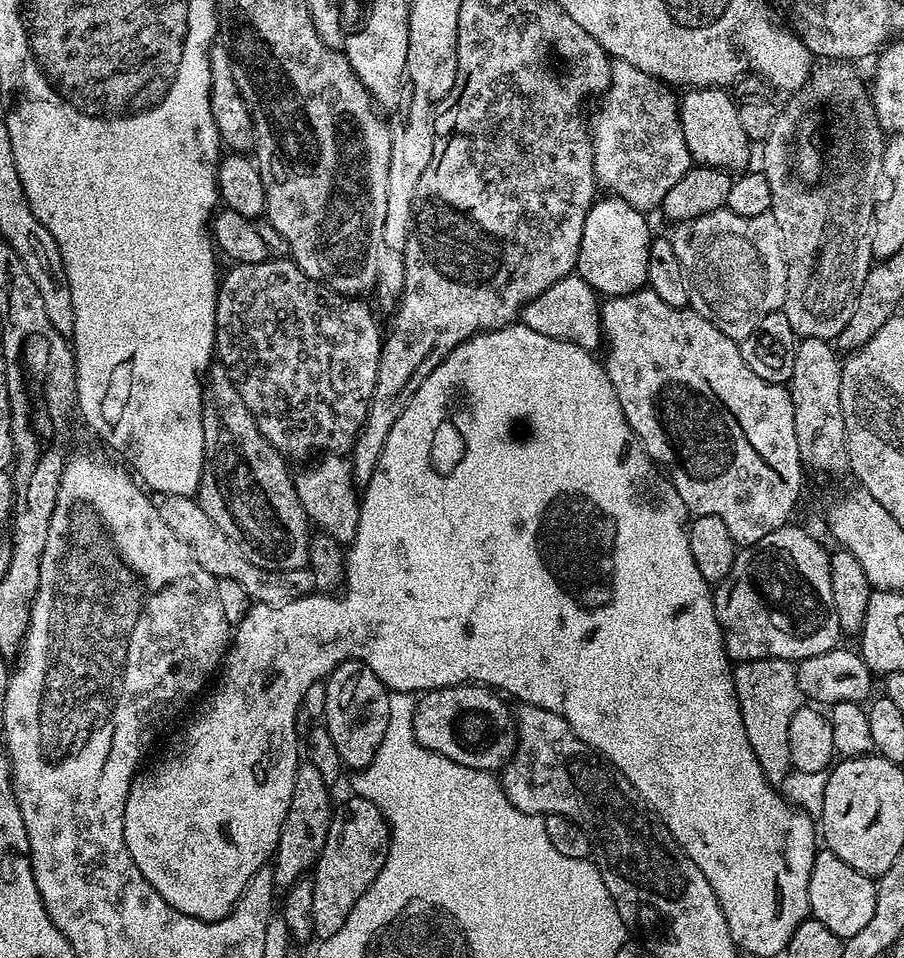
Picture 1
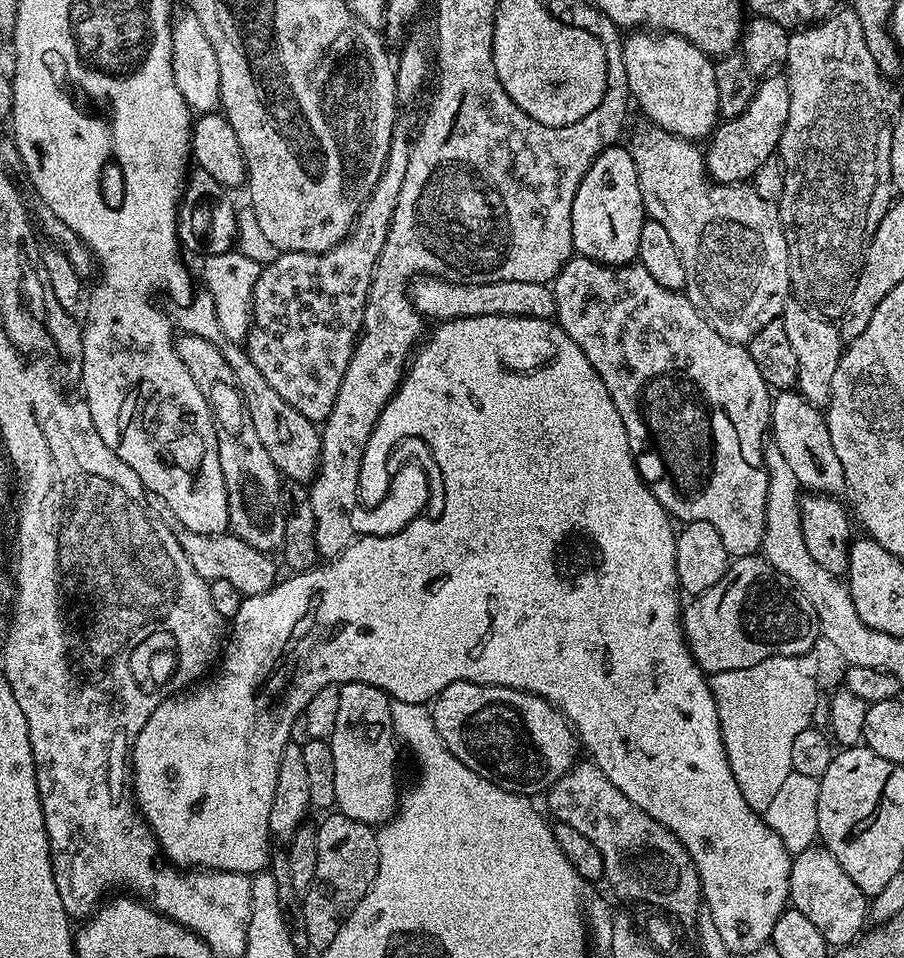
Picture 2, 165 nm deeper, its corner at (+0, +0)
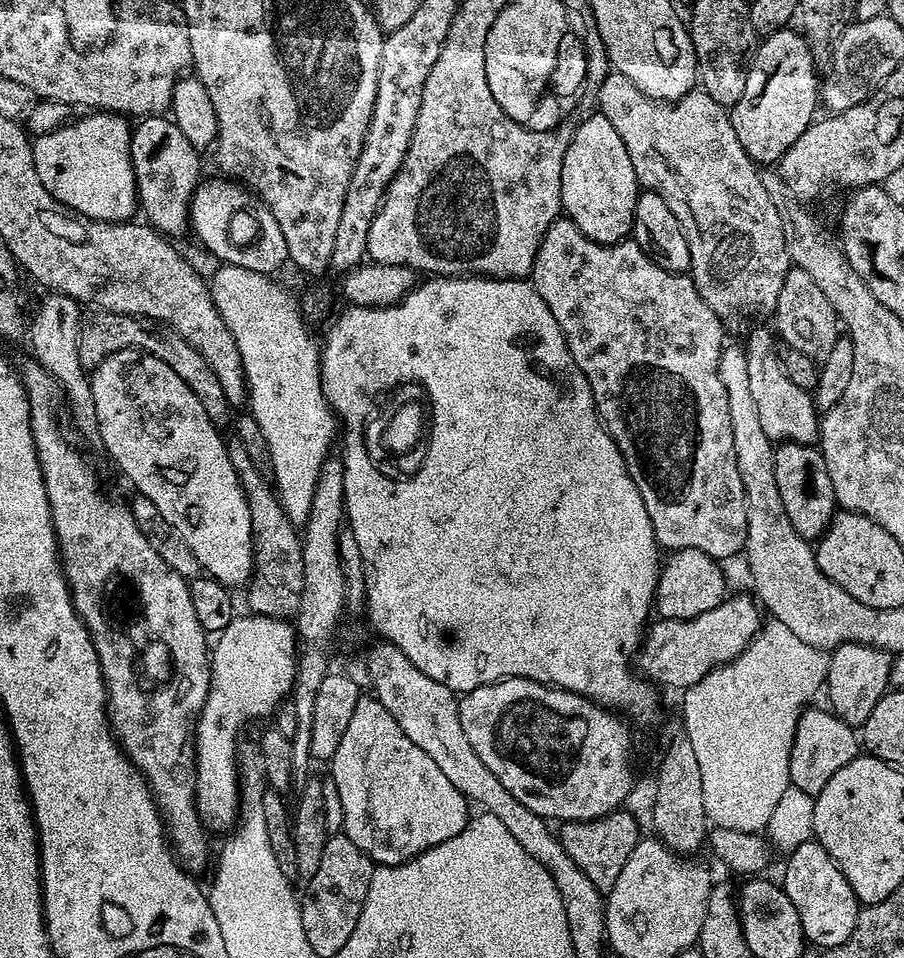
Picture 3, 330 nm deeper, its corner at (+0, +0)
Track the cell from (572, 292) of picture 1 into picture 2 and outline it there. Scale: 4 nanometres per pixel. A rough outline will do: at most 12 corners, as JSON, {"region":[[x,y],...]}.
{"region":[[421,276],[412,307],[432,322],[479,316],[552,320],[538,282],[455,284]]}

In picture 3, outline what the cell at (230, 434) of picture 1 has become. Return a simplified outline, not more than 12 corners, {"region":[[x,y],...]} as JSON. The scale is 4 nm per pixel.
{"region":[[137,317],[81,323],[78,358],[95,370],[134,348],[162,358],[198,394],[218,426],[230,413],[218,374],[181,336]]}

